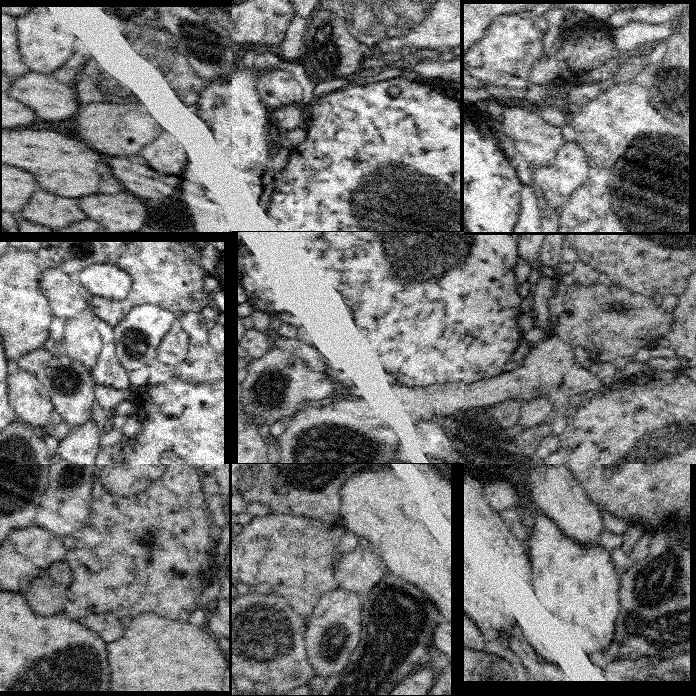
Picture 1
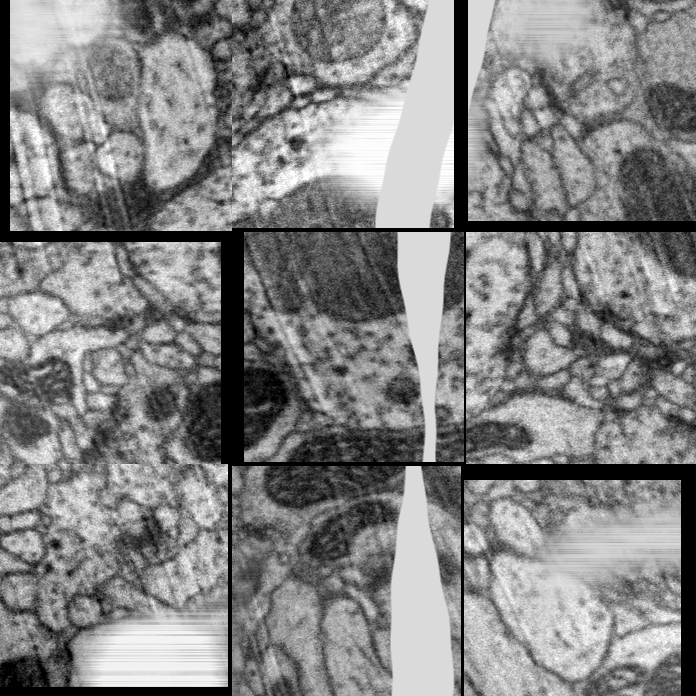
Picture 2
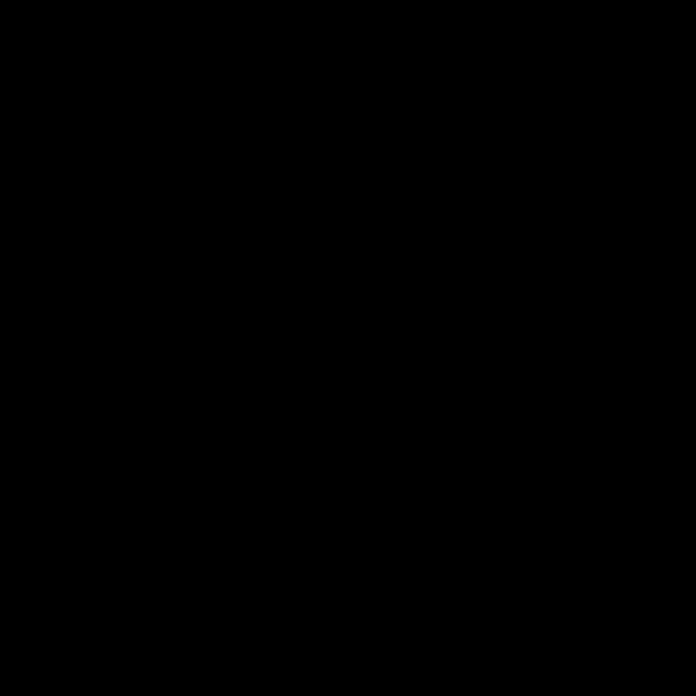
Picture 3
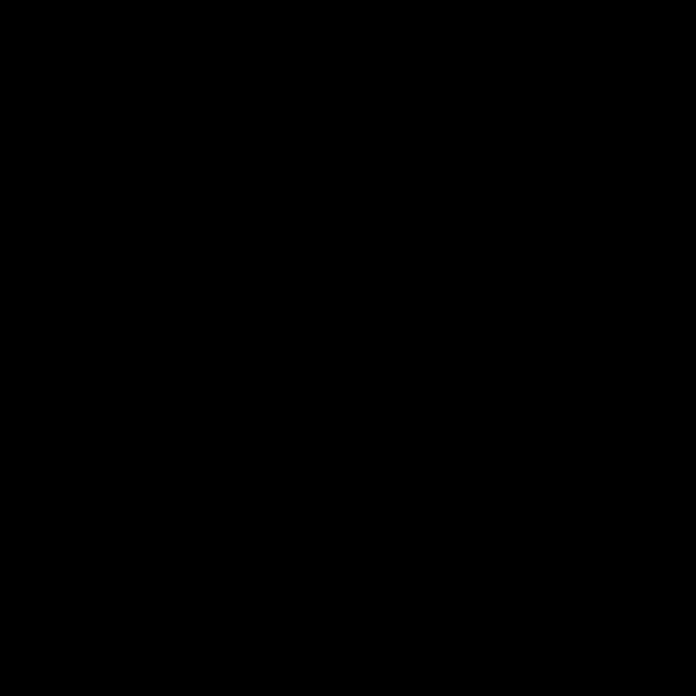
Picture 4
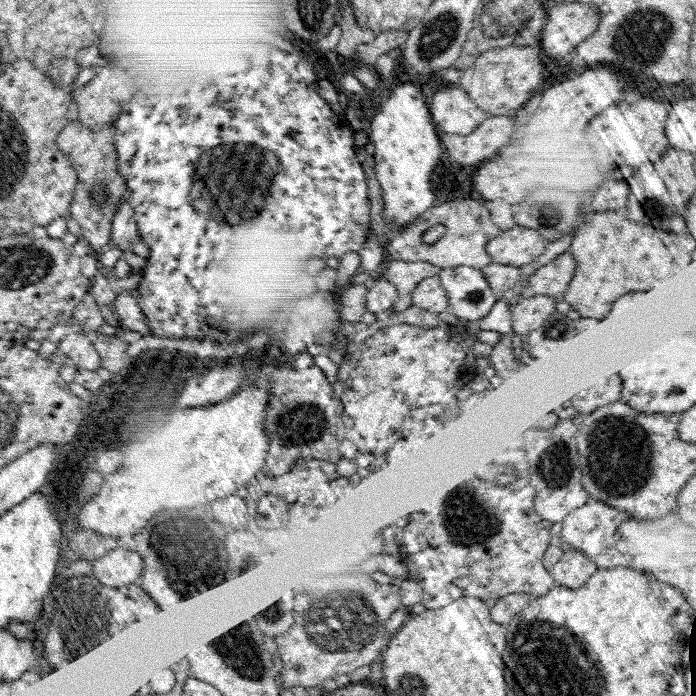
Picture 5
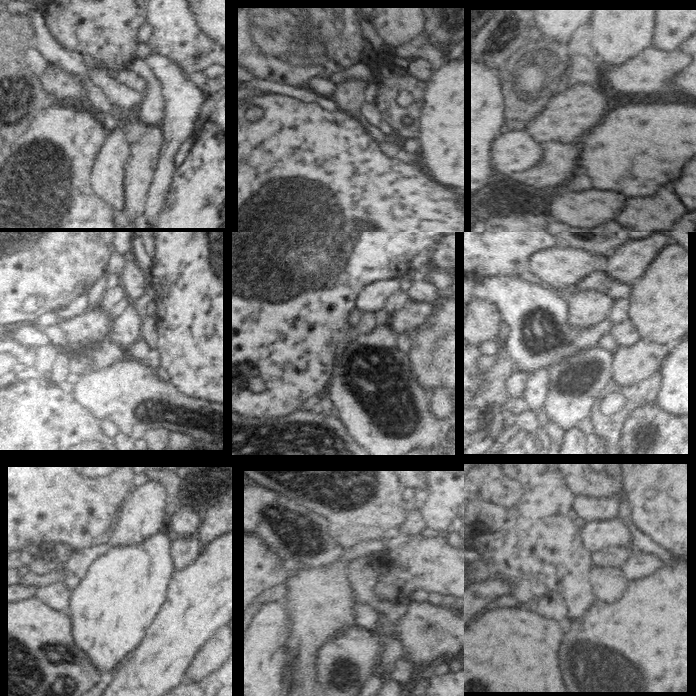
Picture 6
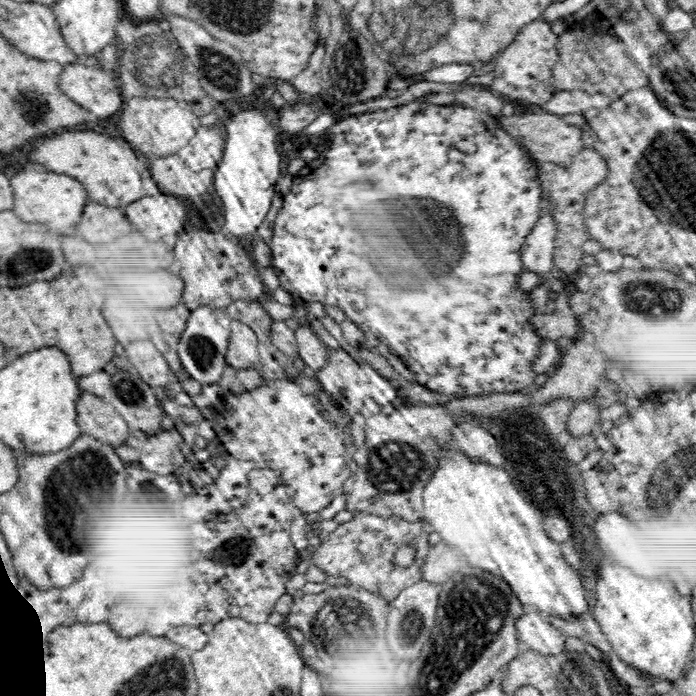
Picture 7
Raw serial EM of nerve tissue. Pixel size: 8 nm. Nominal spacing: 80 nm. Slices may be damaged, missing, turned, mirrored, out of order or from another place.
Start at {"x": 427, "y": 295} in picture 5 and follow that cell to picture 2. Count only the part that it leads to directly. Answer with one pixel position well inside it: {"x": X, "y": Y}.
{"x": 109, "y": 367}

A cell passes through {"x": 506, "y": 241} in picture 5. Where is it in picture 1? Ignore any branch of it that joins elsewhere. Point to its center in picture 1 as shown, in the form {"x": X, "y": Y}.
{"x": 105, "y": 281}

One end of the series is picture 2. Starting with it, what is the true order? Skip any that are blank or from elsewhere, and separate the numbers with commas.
2, 6, 1, 7, 5

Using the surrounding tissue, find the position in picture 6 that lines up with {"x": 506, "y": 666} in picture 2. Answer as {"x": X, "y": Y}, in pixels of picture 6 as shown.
{"x": 164, "y": 642}

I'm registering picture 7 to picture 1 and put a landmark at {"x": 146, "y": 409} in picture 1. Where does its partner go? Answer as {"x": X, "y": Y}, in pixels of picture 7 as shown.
{"x": 228, "y": 426}

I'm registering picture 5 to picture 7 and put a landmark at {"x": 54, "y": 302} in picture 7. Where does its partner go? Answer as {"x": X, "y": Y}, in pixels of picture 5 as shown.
{"x": 635, "y": 253}

